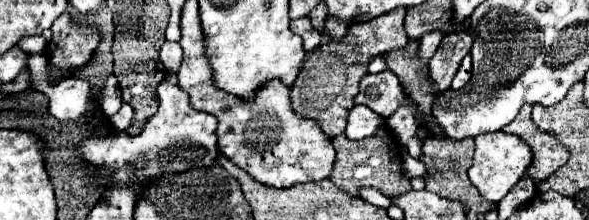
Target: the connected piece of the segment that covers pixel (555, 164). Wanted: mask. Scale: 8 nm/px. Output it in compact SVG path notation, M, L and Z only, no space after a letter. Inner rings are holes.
M525 105L519 111L515 121L511 121L511 125L507 125L505 133L519 135L531 147L533 163L525 175L529 175L535 183L547 179L555 169L559 169L569 159L567 149L563 149L563 145L559 145L553 135L543 133L533 125L531 105Z

